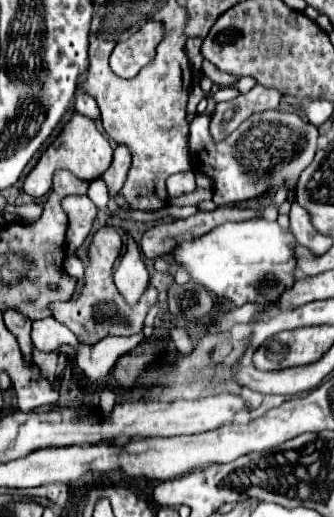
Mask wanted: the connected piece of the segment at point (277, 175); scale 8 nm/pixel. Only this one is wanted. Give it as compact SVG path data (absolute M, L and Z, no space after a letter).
M263 110L251 114L239 130L231 132L221 142L215 142L209 134L209 120L211 116L207 114L195 116L189 130L189 150L193 170L213 180L213 202L217 206L231 206L259 198L267 190L287 186L307 164L311 164L317 152L317 128L295 112Z

